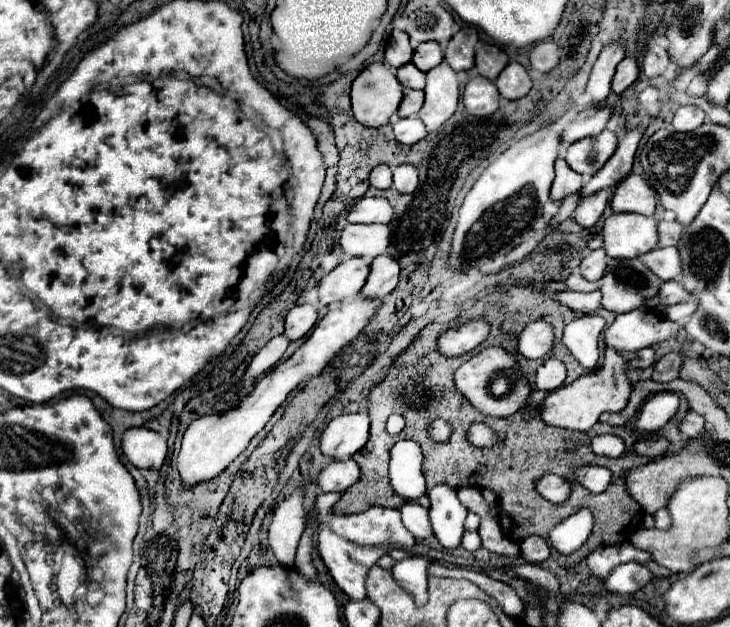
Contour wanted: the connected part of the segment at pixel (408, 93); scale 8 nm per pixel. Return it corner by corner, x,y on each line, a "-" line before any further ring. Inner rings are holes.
405,89
405,97
399,105
399,117
409,117
409,115
415,115
421,107
423,107
423,97
425,93
423,91
415,91
415,89

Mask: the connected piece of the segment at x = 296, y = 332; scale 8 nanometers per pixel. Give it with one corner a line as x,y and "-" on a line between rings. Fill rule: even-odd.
295,305
285,317
285,333
291,341
297,341
309,333
317,321
317,309
313,305

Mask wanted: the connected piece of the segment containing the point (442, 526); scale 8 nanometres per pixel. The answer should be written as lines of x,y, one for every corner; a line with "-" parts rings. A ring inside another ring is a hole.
437,485
427,495
431,499
429,517
437,541
445,549
461,547
467,509
457,499
457,489
451,489
447,485

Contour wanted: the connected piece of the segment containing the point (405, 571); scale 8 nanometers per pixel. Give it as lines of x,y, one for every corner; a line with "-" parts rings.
411,557
397,561
391,569
395,581
407,592
413,595
418,606
425,605
428,599
428,568
431,561
427,557

